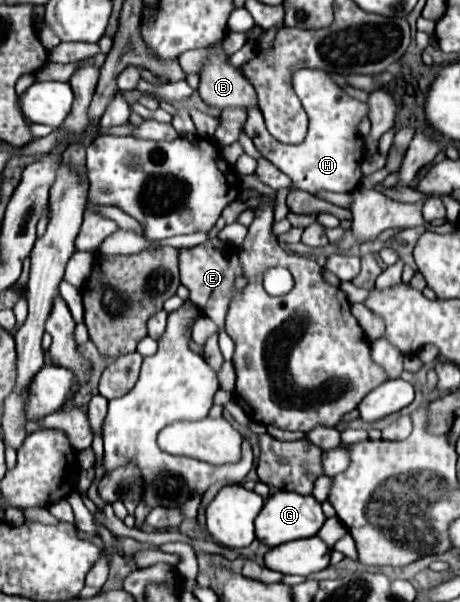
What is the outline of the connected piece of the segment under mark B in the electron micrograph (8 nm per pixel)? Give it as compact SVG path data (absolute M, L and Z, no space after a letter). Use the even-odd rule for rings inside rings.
M220 44L210 46L210 60L200 74L200 98L218 110L244 108L248 112L248 108L258 106L256 92L240 70L228 66L226 60Z

